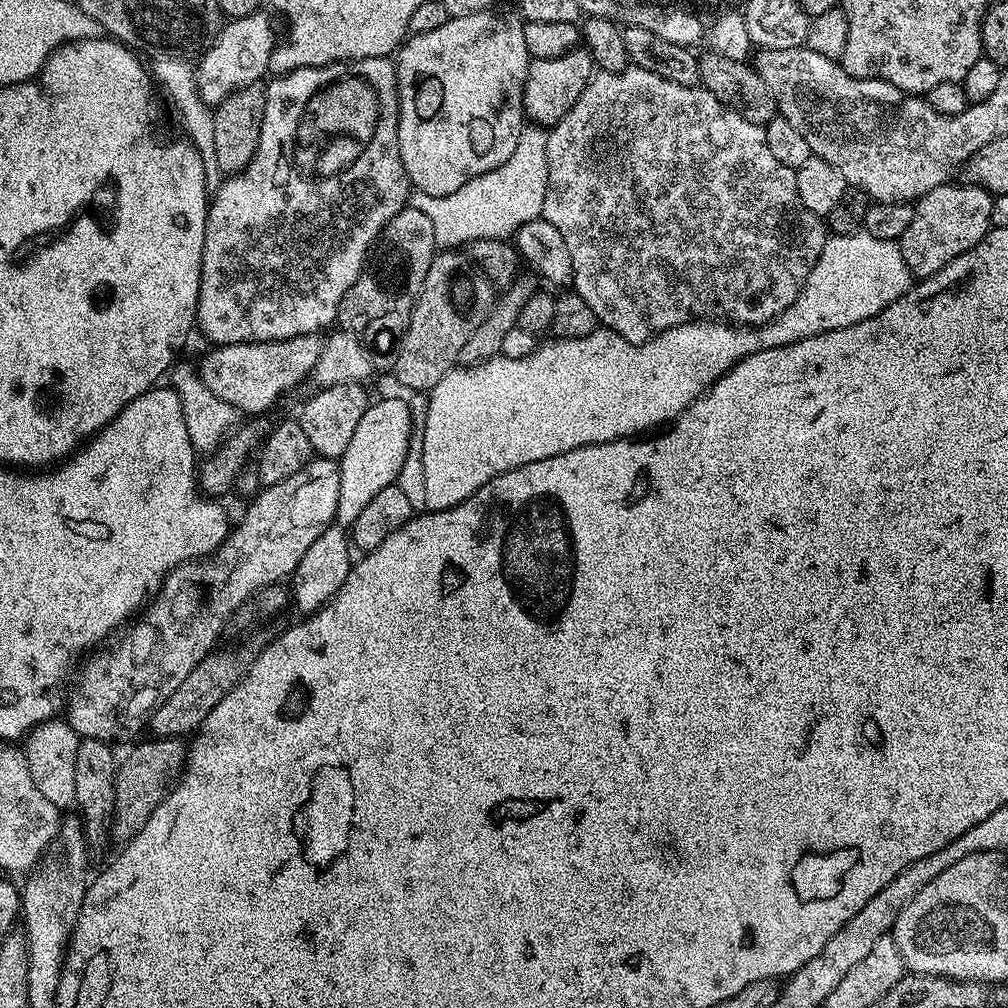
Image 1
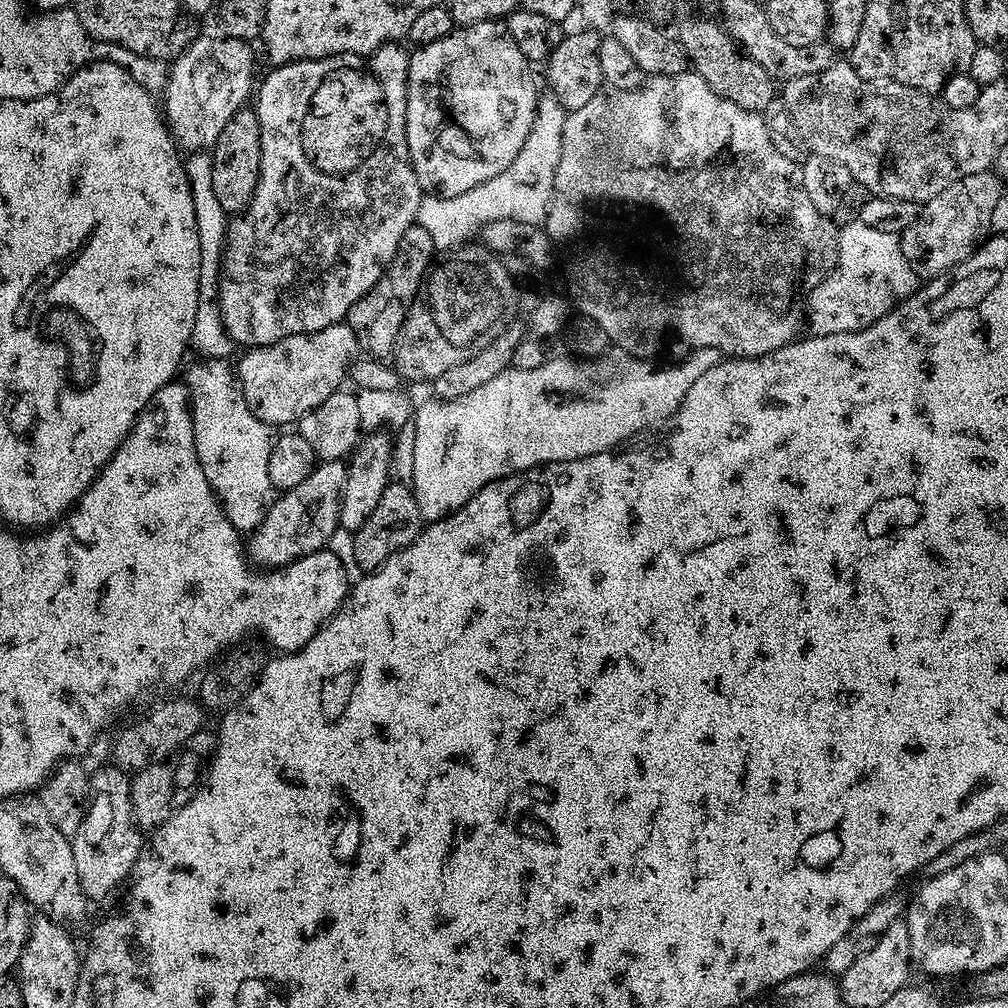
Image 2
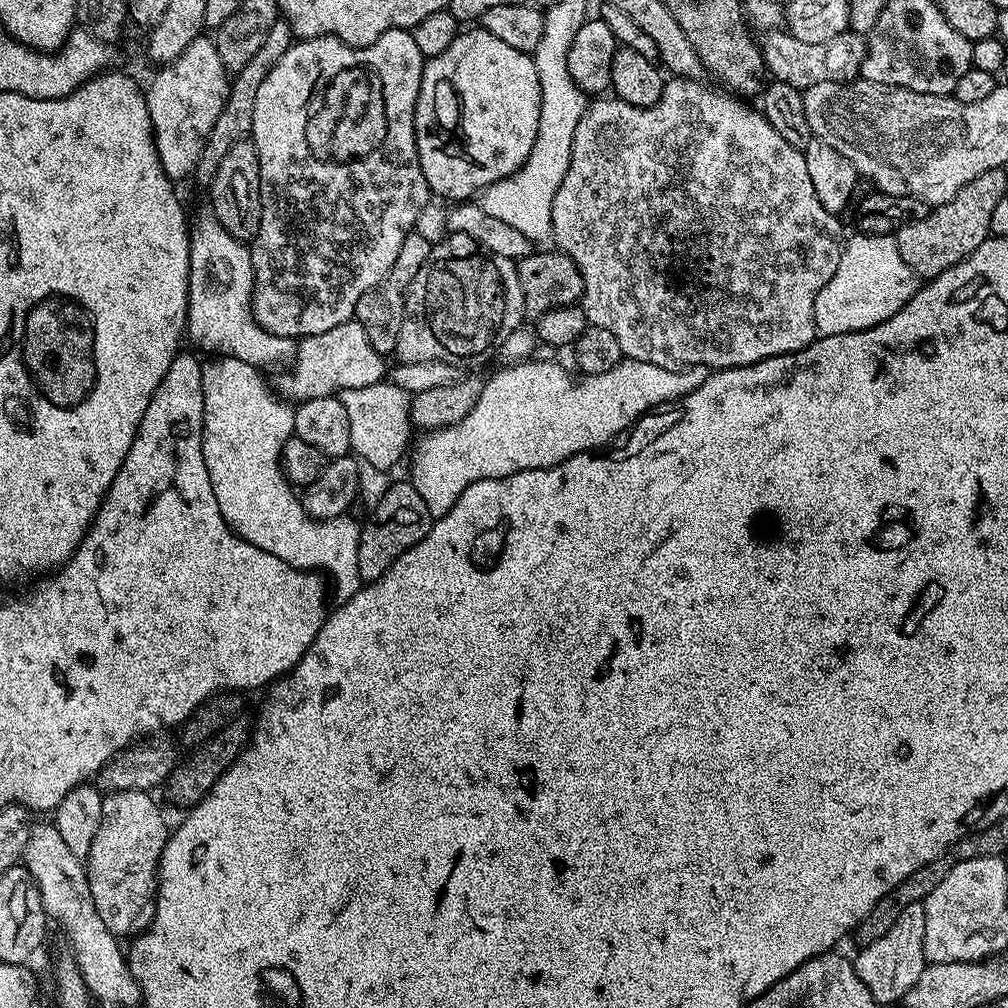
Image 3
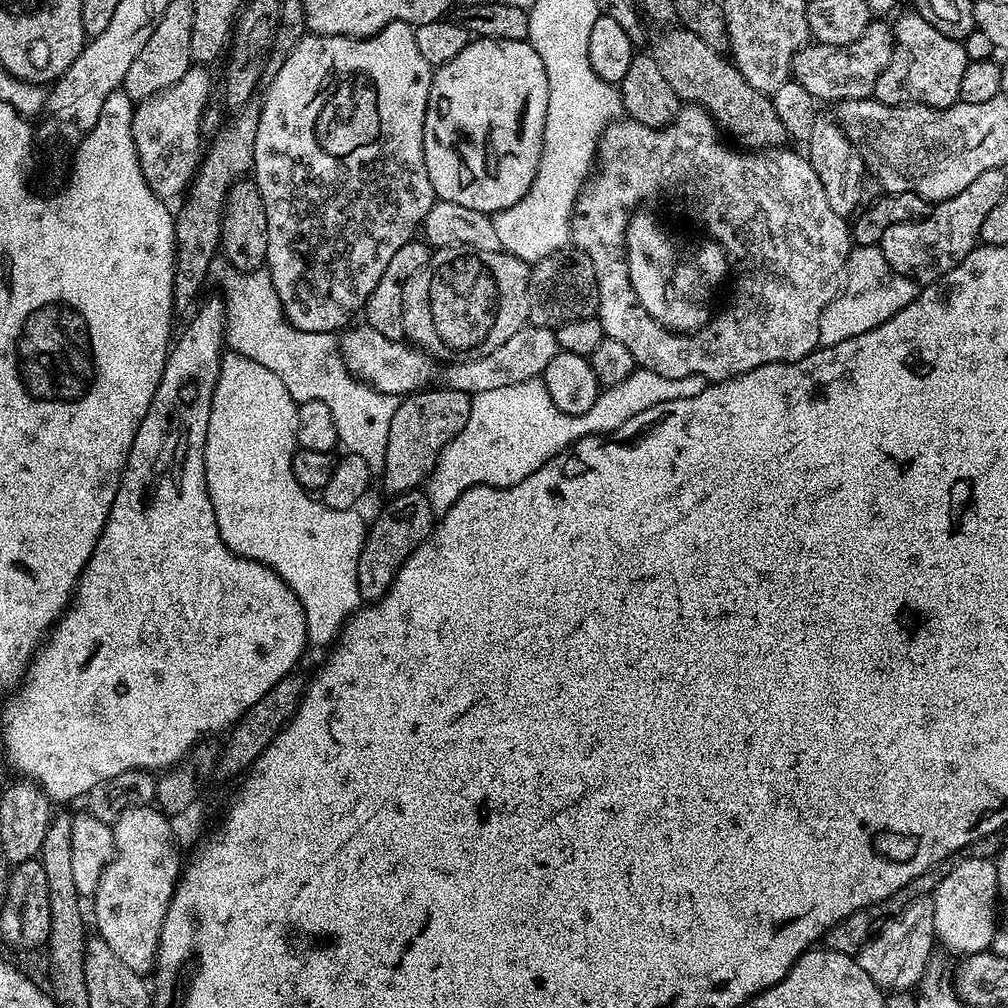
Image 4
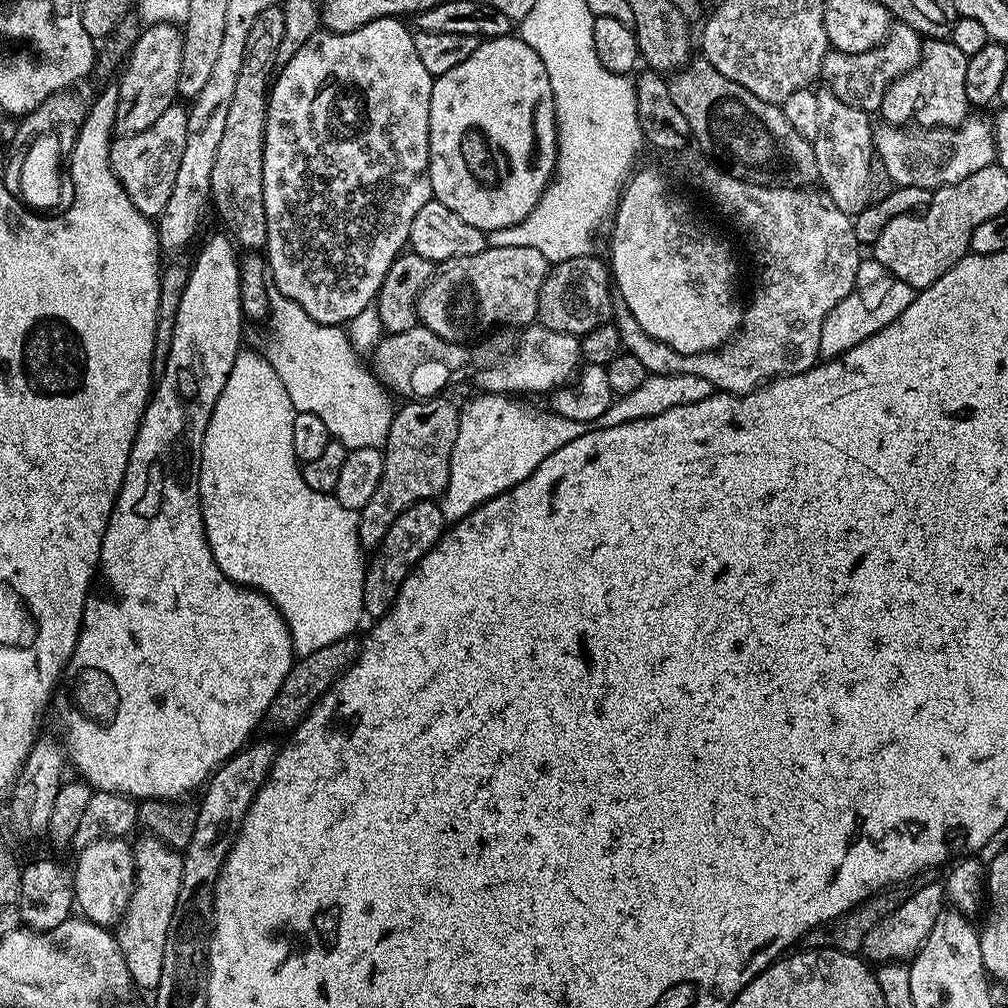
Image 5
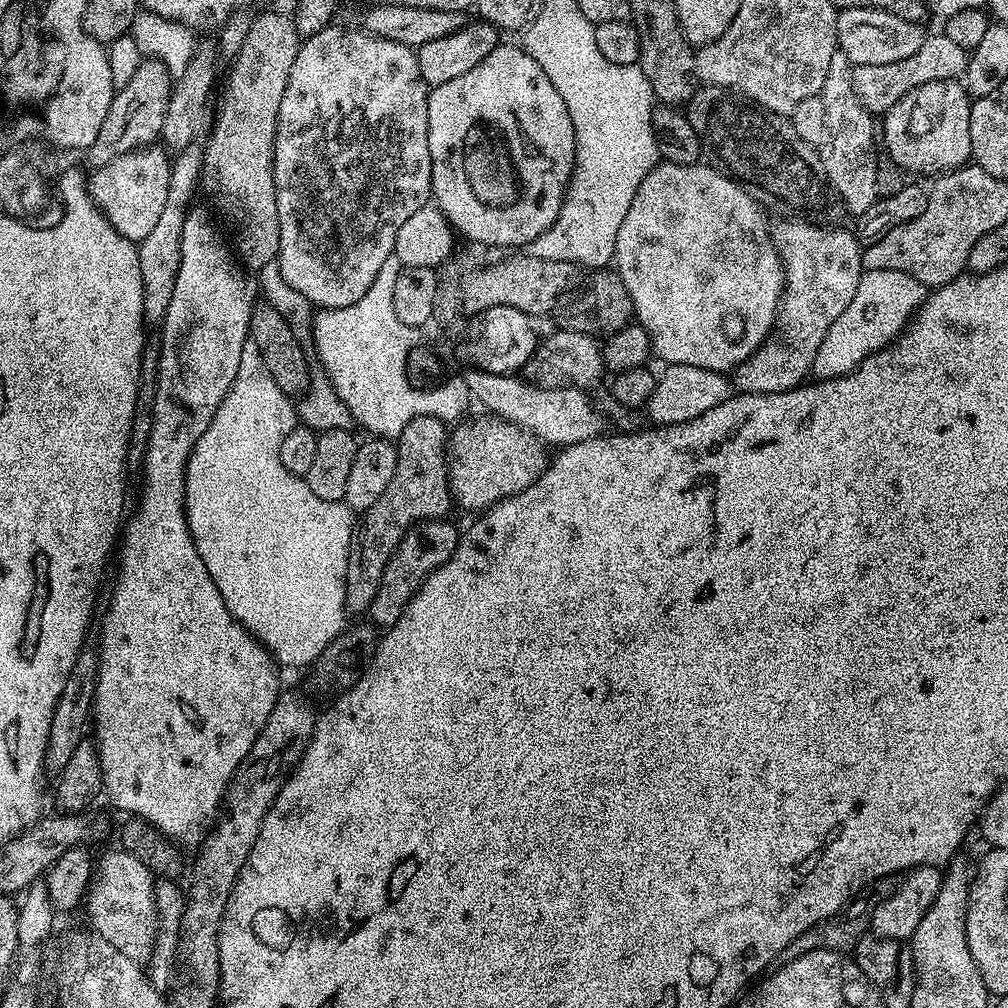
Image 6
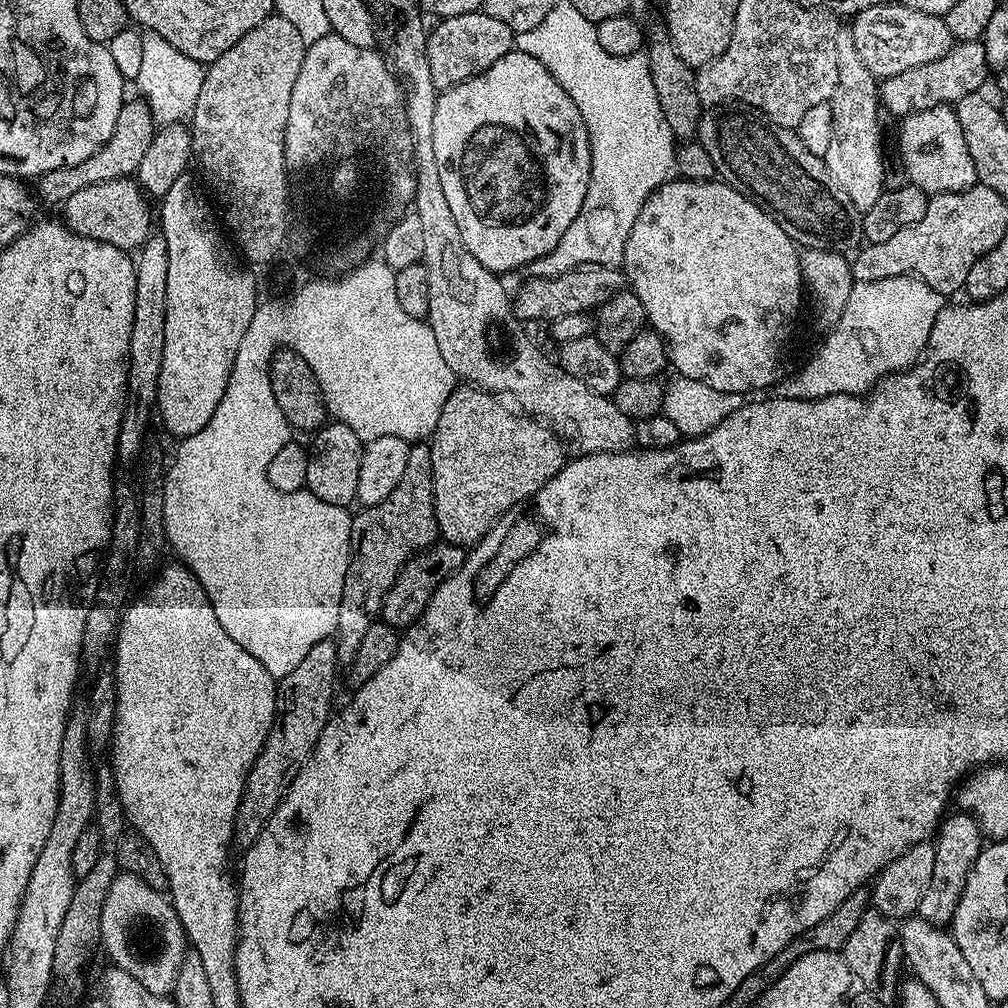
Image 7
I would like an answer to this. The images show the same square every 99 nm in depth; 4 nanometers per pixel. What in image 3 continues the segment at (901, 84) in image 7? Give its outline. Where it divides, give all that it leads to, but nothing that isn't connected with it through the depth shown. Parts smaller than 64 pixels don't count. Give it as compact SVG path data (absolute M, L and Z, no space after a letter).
M772 30L762 40L764 66L772 80L786 82L801 90L818 86L818 82L849 83L860 76L860 67L868 53L867 39L861 33L846 31L826 42L802 42L787 30Z

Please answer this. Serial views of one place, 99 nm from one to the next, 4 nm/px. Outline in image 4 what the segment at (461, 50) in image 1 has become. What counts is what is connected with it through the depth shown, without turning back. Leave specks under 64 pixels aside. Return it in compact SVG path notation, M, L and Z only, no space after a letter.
M469 39L466 50L462 50L450 62L439 65L433 71L432 85L428 109L424 119L424 161L426 174L430 174L430 186L434 186L437 197L446 202L458 202L458 206L466 206L466 210L494 213L514 206L530 190L530 182L538 174L538 164L542 158L542 130L546 126L546 106L548 105L548 83L546 82L546 66L542 66L542 58L532 49L527 40L481 40Z

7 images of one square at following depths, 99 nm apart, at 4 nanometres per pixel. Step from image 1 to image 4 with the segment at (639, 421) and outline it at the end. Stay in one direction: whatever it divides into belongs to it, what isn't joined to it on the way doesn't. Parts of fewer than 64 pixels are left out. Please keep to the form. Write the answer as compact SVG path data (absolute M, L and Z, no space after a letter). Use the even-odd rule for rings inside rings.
M875 244L853 247L847 271L842 290L836 293L826 310L822 310L822 318L818 318L818 338L823 346L834 346L846 342L846 338L858 338L858 334L866 334L866 330L874 330L916 299L916 281L898 275ZM637 367L636 371L630 374L630 378L626 378L626 382L618 382L618 386L603 389L590 410L577 416L563 413L555 406L543 379L540 378L518 382L514 386L502 386L498 390L486 390L472 397L472 409L470 418L466 418L466 426L462 426L459 434L441 450L436 468L428 476L426 495L433 513L448 512L450 506L454 506L454 502L462 493L479 484L485 484L491 488L514 486L522 482L522 478L534 474L534 470L542 467L551 456L556 456L565 448L577 444L582 438L602 436L618 430L626 422L630 422L630 418L642 414L642 410L650 410L650 406L658 406L662 402L670 402L678 398L694 398L702 394L705 386L706 381L701 376L662 378L661 375L654 374L650 370Z

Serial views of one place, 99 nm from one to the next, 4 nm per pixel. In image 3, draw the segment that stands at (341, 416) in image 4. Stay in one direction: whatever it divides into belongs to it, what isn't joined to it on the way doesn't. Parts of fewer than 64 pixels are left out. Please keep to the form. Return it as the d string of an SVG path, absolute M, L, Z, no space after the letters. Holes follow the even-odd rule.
M211 214L200 216L191 225L188 233L190 246L190 274L188 275L188 322L186 336L193 340L198 347L208 354L217 357L229 356L242 359L254 367L263 369L264 364L280 364L284 366L295 357L297 341L291 336L270 334L258 326L252 313L252 293L256 290L256 275L252 265L252 253L249 245L226 234L226 226L218 222L218 218ZM383 380L364 388L347 388L339 398L347 410L350 425L351 451L366 464L386 470L397 464L409 447L412 394Z

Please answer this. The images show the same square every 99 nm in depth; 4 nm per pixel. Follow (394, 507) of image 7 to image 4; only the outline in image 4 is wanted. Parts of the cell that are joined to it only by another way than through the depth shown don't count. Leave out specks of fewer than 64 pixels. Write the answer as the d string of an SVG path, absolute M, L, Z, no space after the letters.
M443 386L431 388L403 397L394 413L382 471L388 494L419 489L436 468L441 450L466 426L466 418L470 418L472 397L468 393Z

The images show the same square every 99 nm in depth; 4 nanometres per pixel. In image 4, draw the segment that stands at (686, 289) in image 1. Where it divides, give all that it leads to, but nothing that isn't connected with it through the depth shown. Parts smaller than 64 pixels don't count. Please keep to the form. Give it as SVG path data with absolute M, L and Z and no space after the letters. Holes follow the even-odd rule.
M695 106L681 107L675 120L671 120L665 128L651 128L642 126L638 122L627 118L613 120L608 129L600 135L600 144L596 148L596 162L589 181L576 197L576 205L572 211L572 223L570 225L570 240L590 262L594 262L594 274L598 278L598 306L596 316L602 322L602 330L607 339L614 342L622 342L630 354L634 354L639 367L650 370L654 374L659 374L662 378L686 378L701 376L705 381L720 383L723 380L737 379L742 374L754 370L758 366L767 364L785 364L795 360L804 360L820 344L818 338L818 318L822 318L822 310L835 298L836 293L841 291L842 281L846 276L848 266L848 256L852 253L854 241L849 221L845 217L834 214L834 209L830 207L830 201L826 198L826 190L822 190L822 182L818 182L818 174L814 174L814 166L808 161L807 155L791 152L788 146L769 148L763 152L753 151L749 154L744 150L737 150L731 143L723 144L721 129L718 127L712 115L704 108ZM661 196L664 200L673 200L702 231L705 232L709 241L722 246L725 256L728 257L730 265L730 284L732 280L732 293L728 296L728 305L724 309L717 311L712 319L697 332L682 333L674 332L671 328L665 327L660 321L655 320L646 314L646 310L638 302L638 298L632 289L630 274L628 273L628 259L624 253L624 243L626 242L626 230L633 212L641 207L643 200L656 200Z

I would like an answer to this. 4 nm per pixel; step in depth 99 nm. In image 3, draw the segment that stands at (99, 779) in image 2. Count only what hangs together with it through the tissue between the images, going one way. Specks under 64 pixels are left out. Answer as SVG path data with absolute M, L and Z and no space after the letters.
M118 790L108 792L104 796L102 806L102 822L98 826L98 834L90 846L86 857L90 895L94 898L94 910L98 910L102 922L106 922L106 930L110 930L117 938L135 938L151 926L156 913L156 881L160 855L170 835L170 824L164 821L160 808L156 805L155 795L142 790Z

